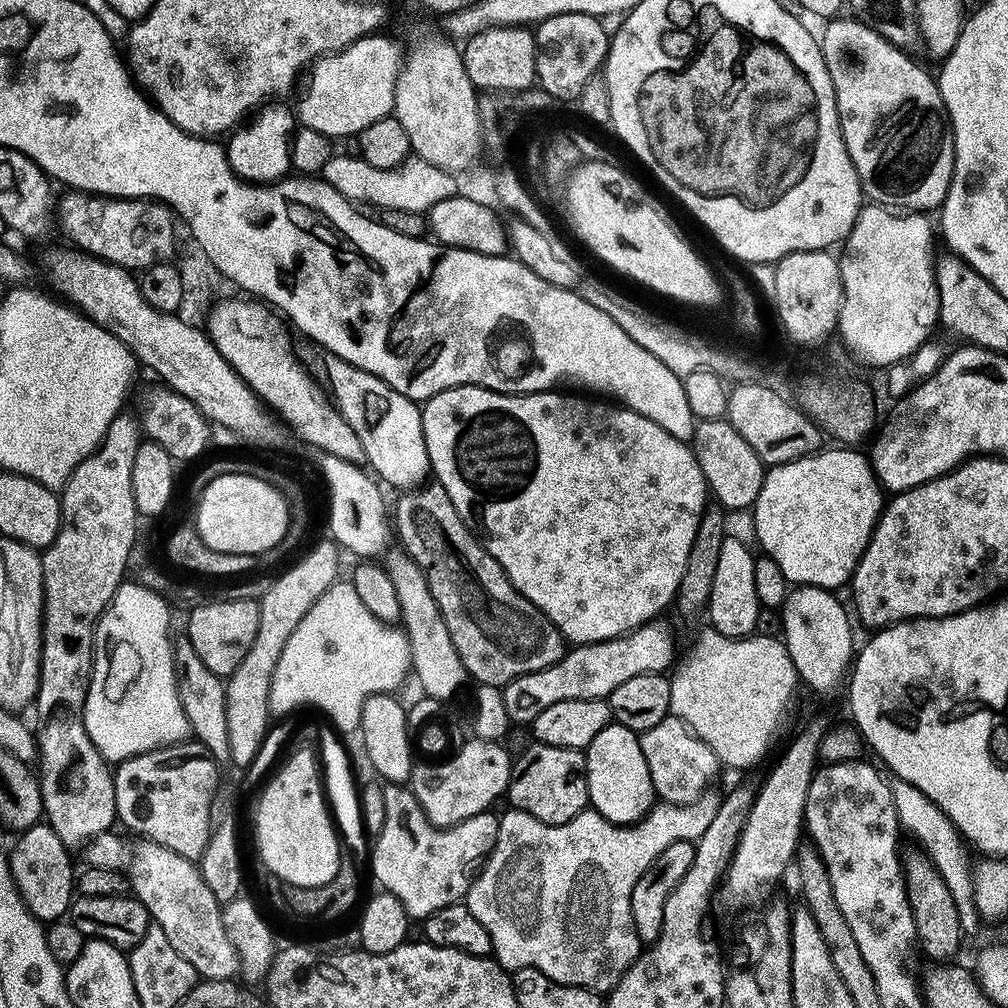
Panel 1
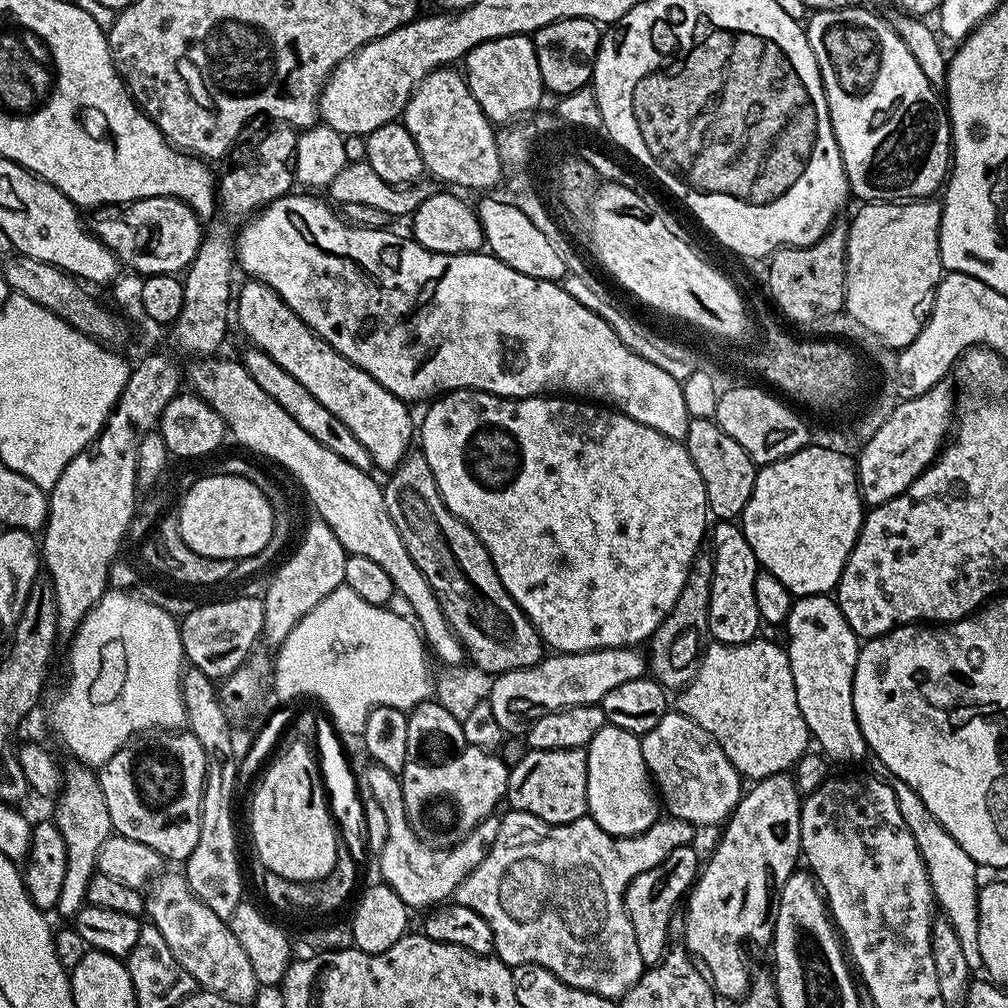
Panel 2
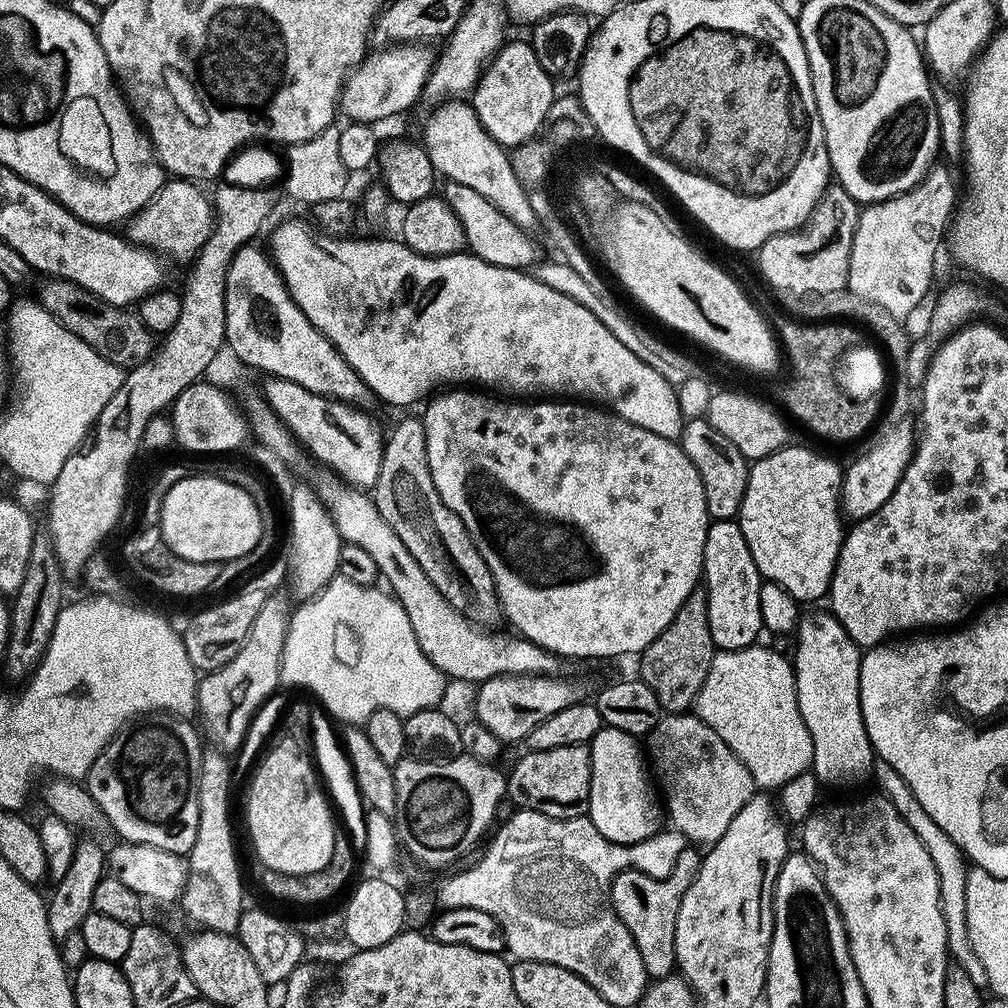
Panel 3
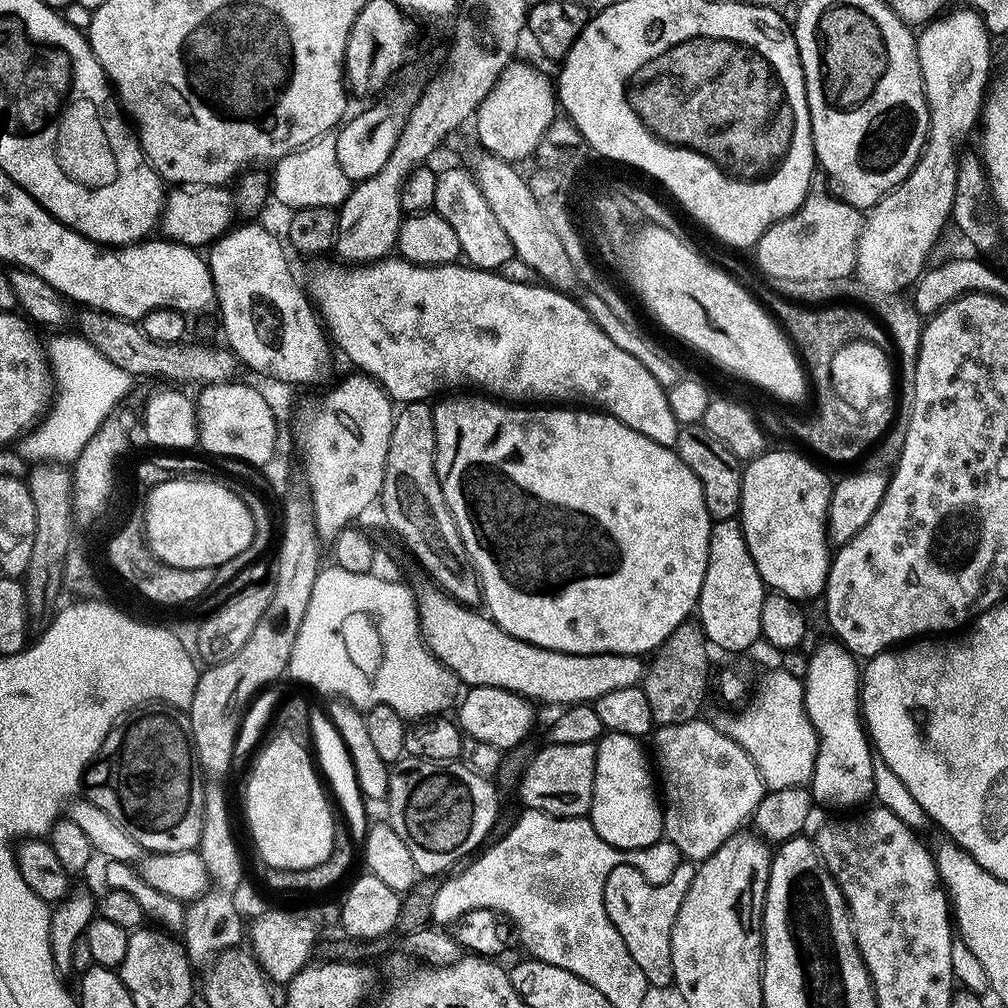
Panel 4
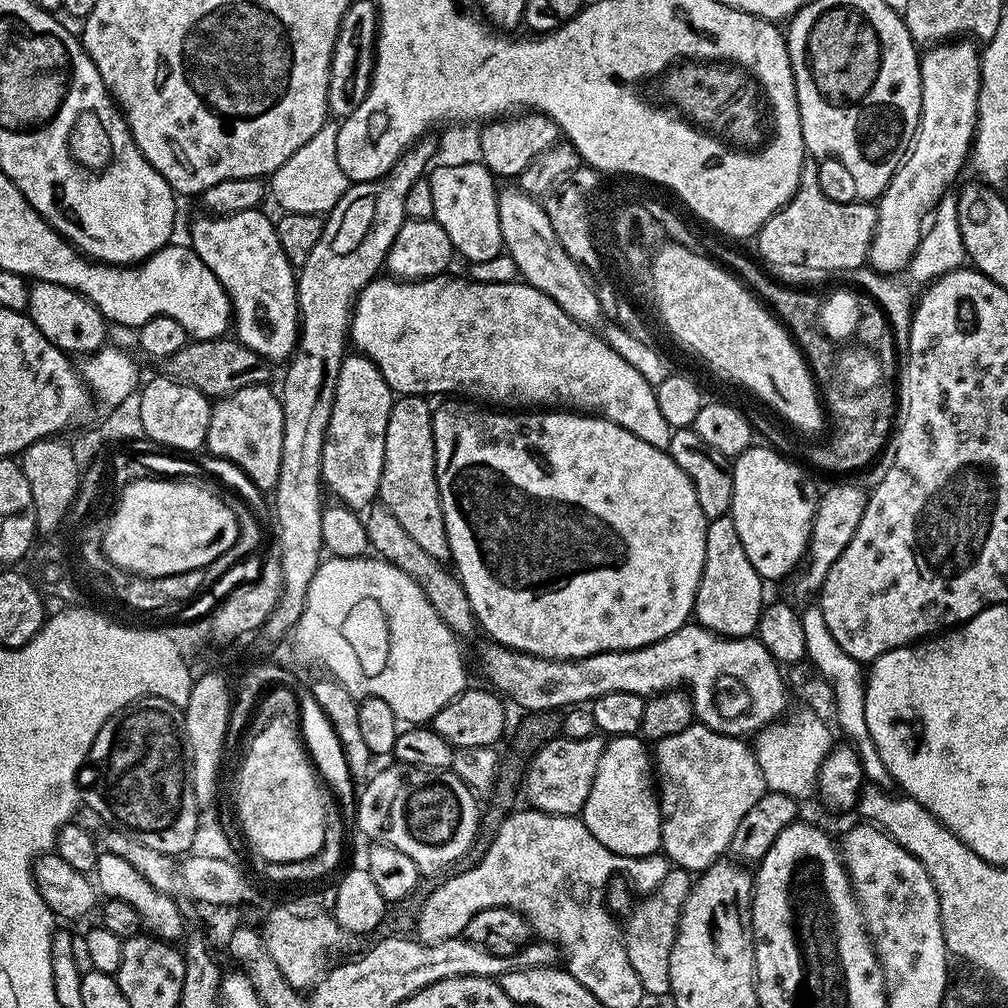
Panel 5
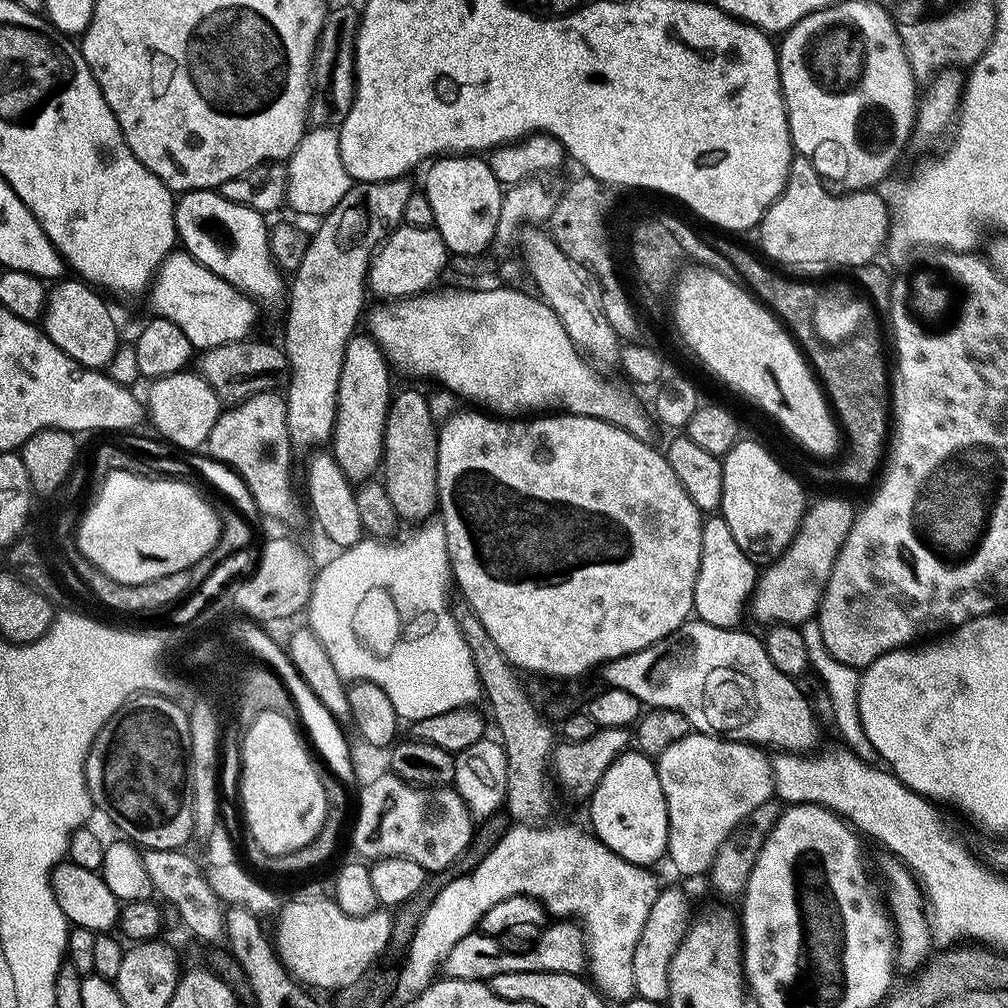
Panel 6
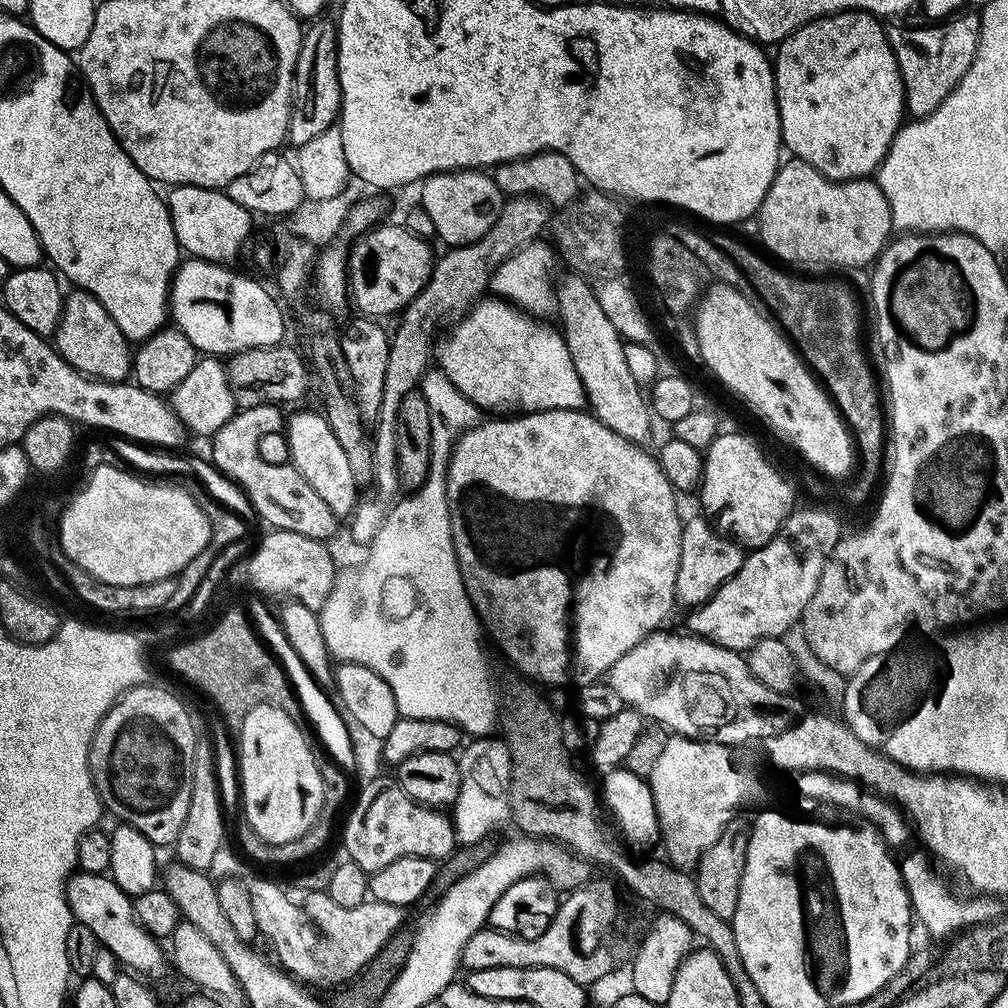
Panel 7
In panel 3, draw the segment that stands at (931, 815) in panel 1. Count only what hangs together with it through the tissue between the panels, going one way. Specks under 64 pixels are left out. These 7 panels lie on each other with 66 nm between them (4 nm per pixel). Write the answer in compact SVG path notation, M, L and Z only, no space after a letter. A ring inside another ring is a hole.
M877 759L873 765L872 778L875 779L883 795L885 795L898 814L903 818L918 840L926 847L926 852L930 860L934 863L934 868L939 876L939 902L942 906L943 921L946 922L946 934L948 951L951 959L962 966L966 974L973 979L974 985L981 990L988 985L989 979L986 970L983 969L982 962L979 961L974 948L970 943L969 926L966 923L966 878L968 877L968 862L960 847L934 820L930 814L923 809L918 802L917 796L910 786L906 785L905 779L888 762Z

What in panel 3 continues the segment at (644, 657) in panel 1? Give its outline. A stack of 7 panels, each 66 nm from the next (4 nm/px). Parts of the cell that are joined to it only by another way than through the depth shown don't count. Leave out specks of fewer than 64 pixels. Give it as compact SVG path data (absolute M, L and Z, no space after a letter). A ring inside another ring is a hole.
M553 674L551 676L495 676L483 681L477 687L476 717L480 724L497 736L501 742L507 740L527 741L530 730L538 726L550 714L558 714L558 710L566 710L566 706L574 706L585 699L584 688L575 684L572 680L563 680L563 675Z

